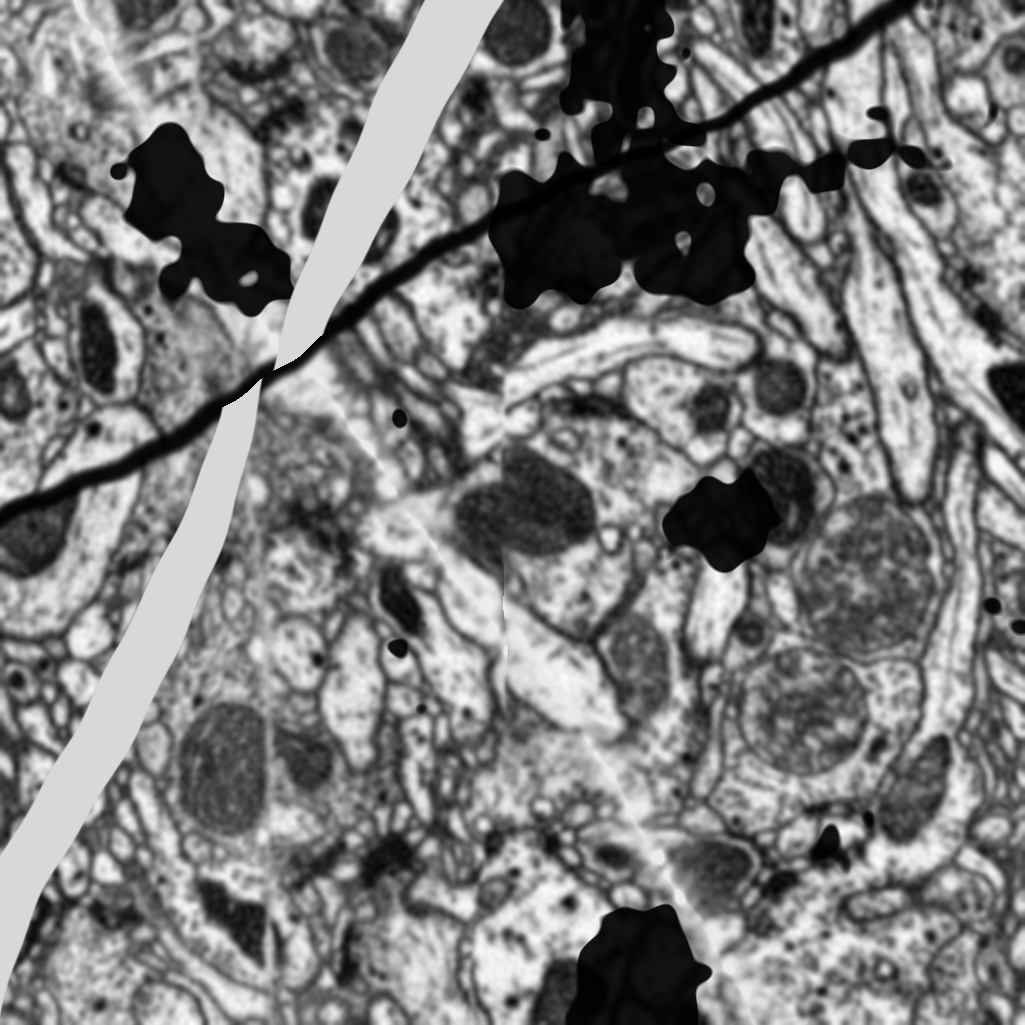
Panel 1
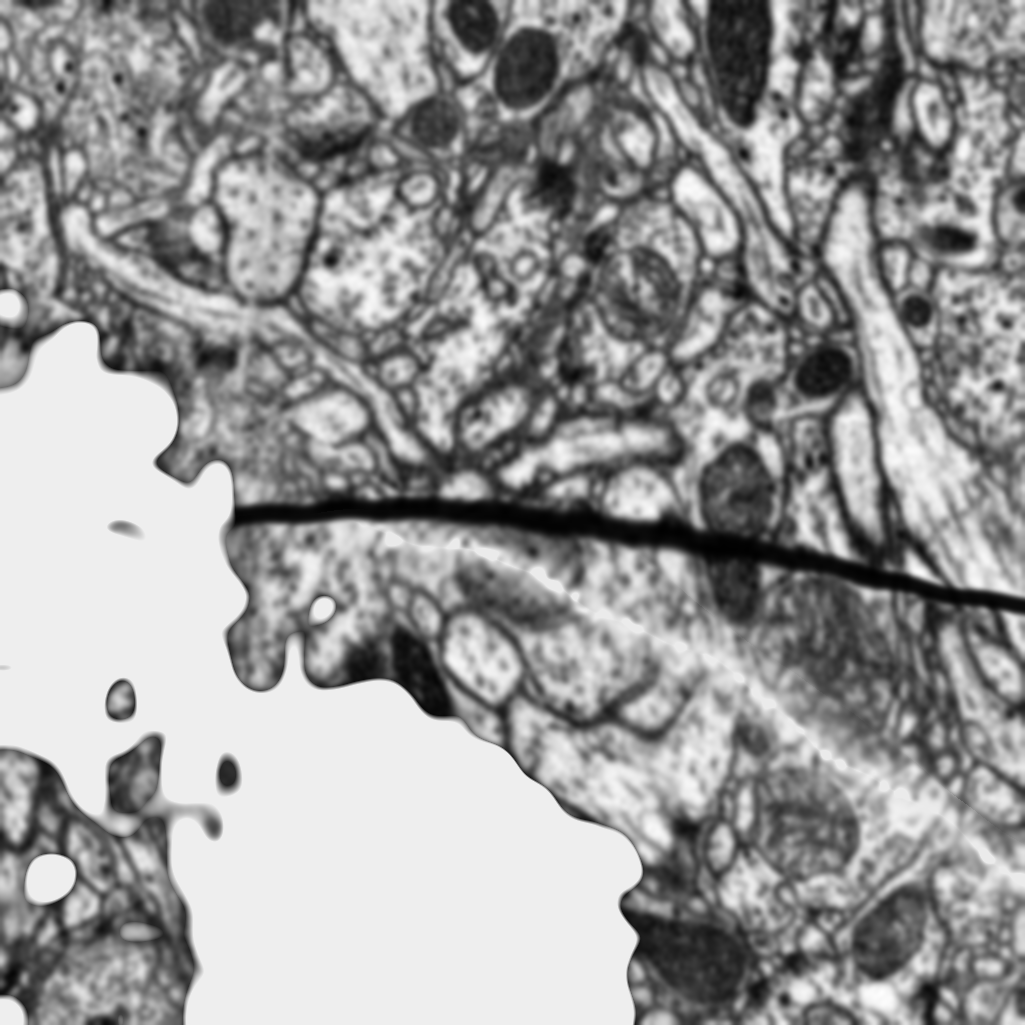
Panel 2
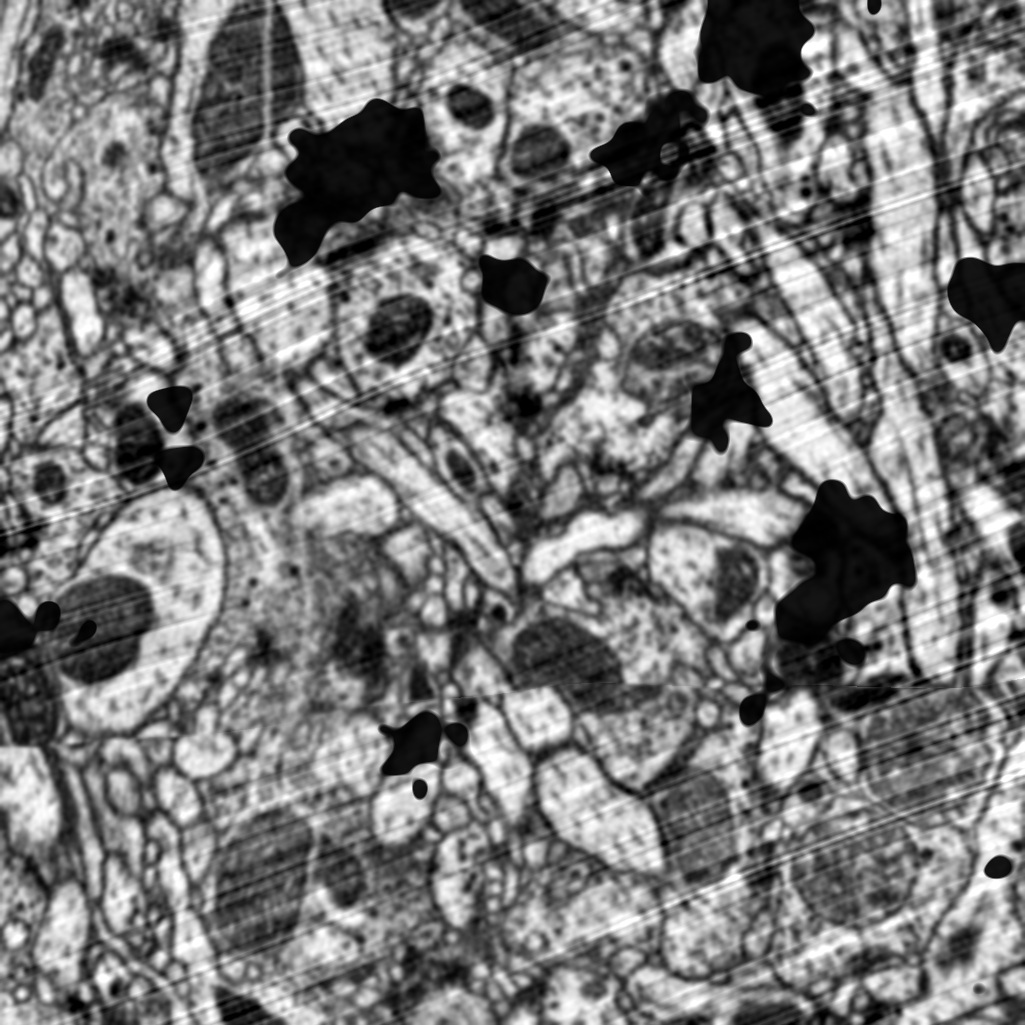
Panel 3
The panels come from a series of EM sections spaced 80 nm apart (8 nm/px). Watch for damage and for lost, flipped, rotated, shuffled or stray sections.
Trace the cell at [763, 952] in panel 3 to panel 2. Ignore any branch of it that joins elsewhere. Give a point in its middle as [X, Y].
[723, 844]

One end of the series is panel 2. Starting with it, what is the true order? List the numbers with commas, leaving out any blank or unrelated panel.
2, 1, 3

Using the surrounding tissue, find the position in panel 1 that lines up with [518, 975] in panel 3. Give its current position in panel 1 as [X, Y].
[470, 856]

